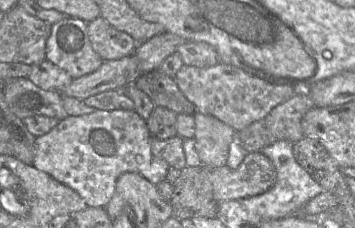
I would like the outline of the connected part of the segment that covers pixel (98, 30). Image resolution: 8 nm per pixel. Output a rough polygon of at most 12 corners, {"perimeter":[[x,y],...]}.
{"perimeter":[[101,16],[88,22],[103,61],[134,54],[138,43]]}

